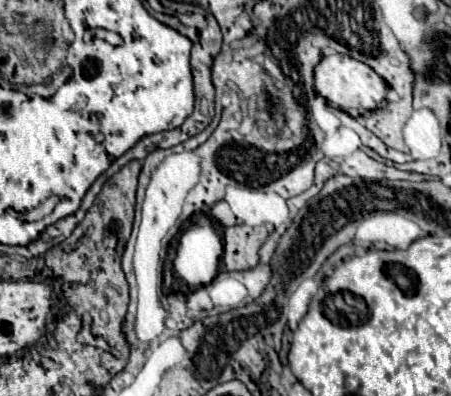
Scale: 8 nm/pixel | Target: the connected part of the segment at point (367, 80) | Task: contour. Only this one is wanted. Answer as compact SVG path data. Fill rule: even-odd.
M335 53L335 55L323 55L319 65L315 67L315 91L341 109L363 107L367 111L373 111L385 99L387 83L369 65L349 55Z

